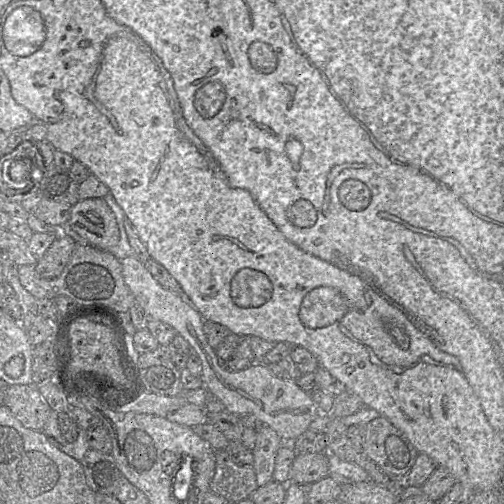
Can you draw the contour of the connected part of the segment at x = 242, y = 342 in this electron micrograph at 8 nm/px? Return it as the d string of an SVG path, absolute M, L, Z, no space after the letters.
M230 333L215 349L218 364L230 371L242 371L256 362L248 336Z

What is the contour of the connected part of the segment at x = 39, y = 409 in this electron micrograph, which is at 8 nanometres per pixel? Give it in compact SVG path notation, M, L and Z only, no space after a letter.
M11 385L4 405L28 429L42 431L52 411L36 385Z

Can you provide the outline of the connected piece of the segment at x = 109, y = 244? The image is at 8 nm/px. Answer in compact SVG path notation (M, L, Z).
M104 198L79 200L71 208L70 229L93 247L108 251L120 242L115 214Z

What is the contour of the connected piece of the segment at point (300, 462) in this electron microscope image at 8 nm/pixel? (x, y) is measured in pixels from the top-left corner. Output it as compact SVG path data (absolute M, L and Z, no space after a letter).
M297 453L290 469L290 481L309 486L329 476L327 453Z

